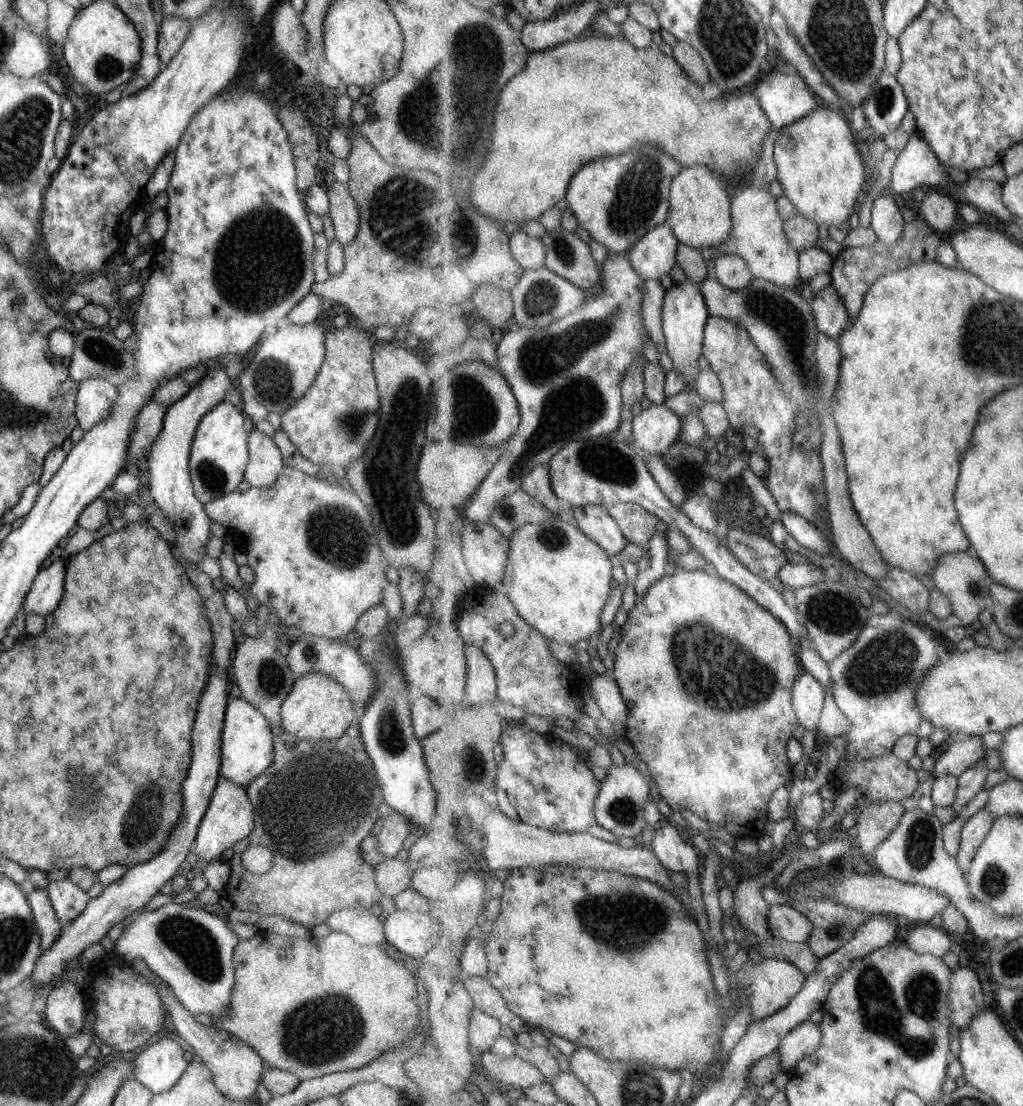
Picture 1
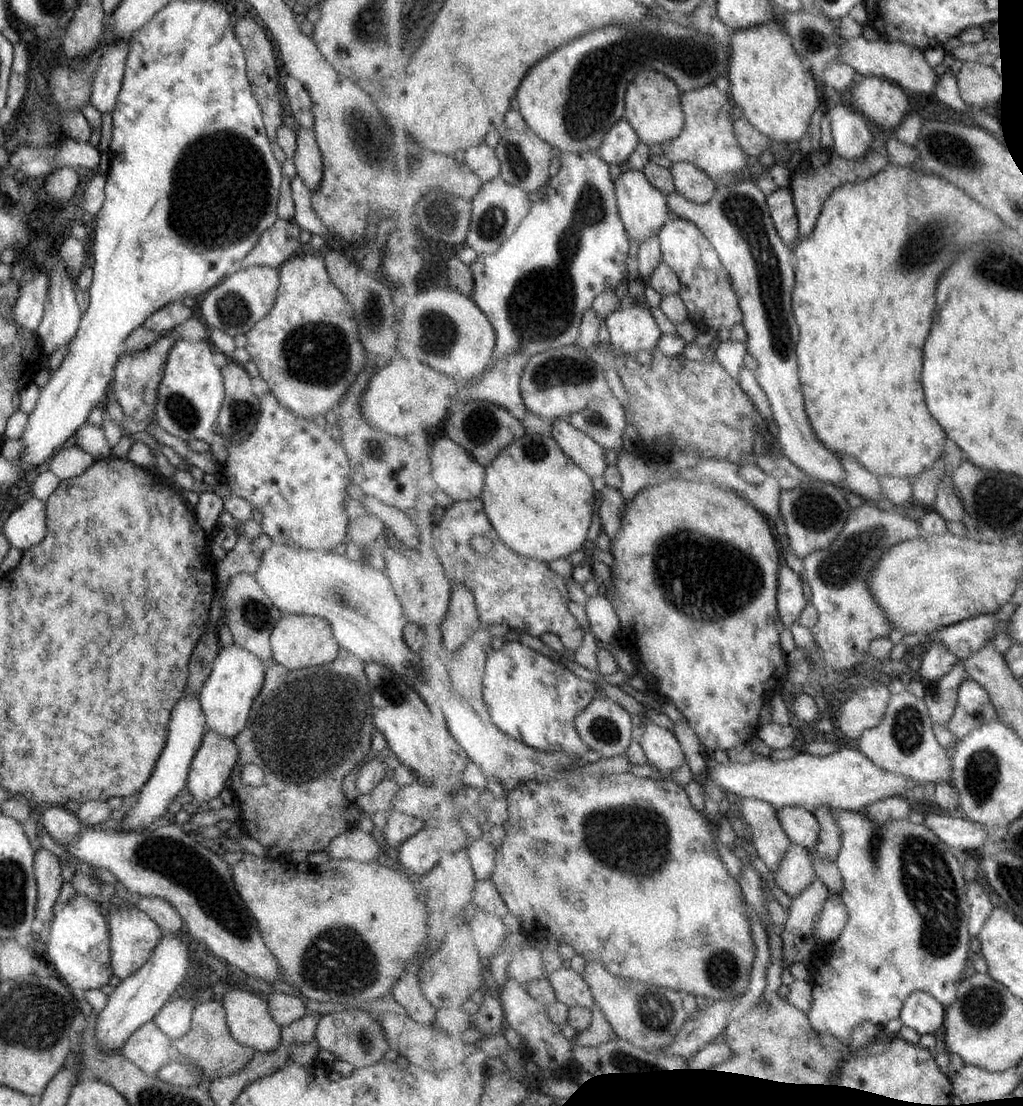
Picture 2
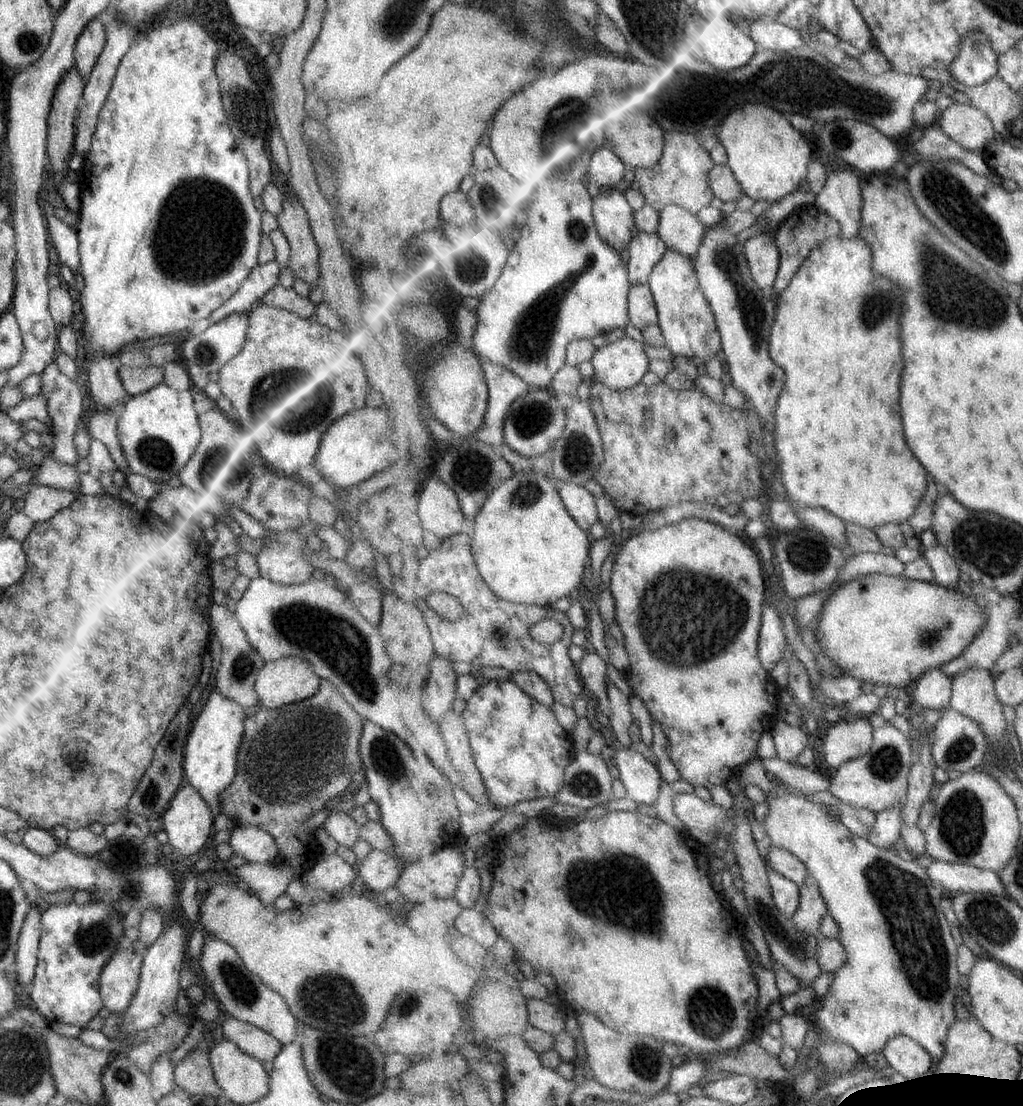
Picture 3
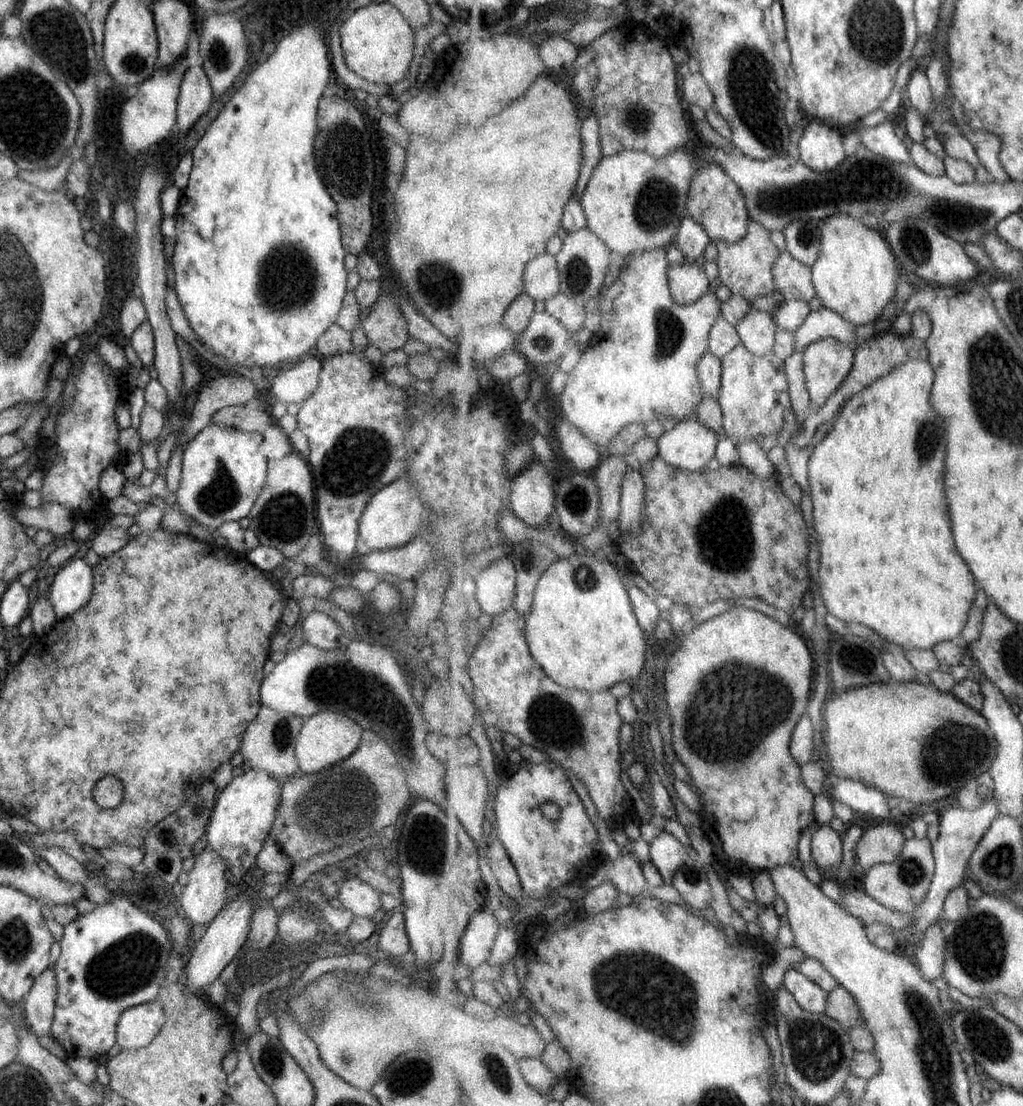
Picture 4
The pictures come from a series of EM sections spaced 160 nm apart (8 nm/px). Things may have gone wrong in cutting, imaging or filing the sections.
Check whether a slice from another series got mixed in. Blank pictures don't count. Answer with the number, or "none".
none

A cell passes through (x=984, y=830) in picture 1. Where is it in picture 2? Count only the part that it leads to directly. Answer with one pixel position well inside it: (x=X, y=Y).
(x=974, y=708)

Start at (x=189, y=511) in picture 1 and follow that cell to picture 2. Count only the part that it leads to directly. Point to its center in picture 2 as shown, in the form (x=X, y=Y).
(x=136, y=376)

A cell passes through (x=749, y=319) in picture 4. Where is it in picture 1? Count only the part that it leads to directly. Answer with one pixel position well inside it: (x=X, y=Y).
(x=732, y=271)

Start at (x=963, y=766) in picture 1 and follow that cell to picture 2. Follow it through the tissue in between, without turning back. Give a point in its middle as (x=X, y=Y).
(x=965, y=639)

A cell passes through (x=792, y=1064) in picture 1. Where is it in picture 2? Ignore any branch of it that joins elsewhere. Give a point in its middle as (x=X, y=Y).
(x=834, y=917)

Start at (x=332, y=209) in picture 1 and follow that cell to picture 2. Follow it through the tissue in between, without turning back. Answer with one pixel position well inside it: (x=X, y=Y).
(x=308, y=159)

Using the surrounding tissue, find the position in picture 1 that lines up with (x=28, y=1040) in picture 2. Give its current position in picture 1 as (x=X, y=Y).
(x=18, y=1096)

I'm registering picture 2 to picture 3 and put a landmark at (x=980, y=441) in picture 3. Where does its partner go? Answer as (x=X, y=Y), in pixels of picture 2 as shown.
(x=996, y=402)

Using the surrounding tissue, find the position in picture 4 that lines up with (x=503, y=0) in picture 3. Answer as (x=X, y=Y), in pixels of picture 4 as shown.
(x=610, y=72)

